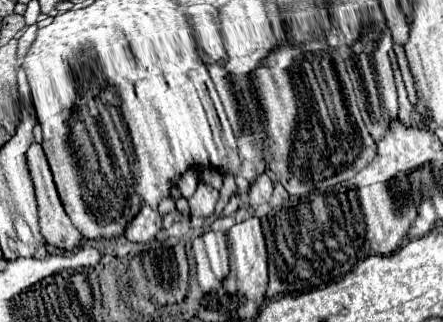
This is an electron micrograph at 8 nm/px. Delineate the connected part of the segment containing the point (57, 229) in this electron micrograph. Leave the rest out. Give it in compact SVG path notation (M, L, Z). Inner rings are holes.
M32 143L26 157L28 157L30 175L32 175L34 189L36 189L38 213L40 213L40 233L42 233L44 241L62 251L74 251L80 245L82 235L72 225L72 221L68 219L68 215L60 203L56 185L52 181L52 171L48 167L42 145Z

